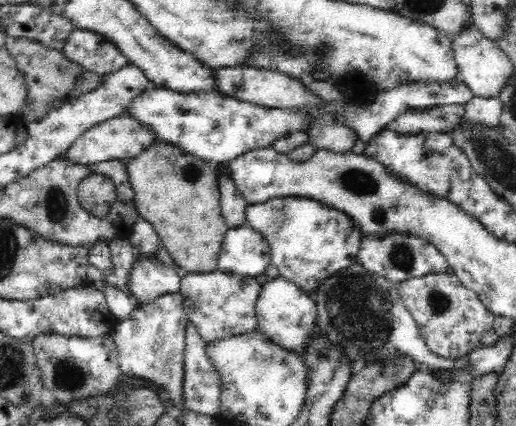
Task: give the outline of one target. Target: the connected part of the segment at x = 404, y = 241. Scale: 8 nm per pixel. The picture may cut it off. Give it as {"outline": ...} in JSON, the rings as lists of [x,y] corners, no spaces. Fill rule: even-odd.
{"outline":[[[399,233],[389,235],[389,237],[381,240],[363,237],[357,262],[370,274],[383,277],[387,282],[396,286],[413,277],[452,273],[446,258],[435,251],[431,244],[426,241],[419,241],[413,235],[400,235]]]}

